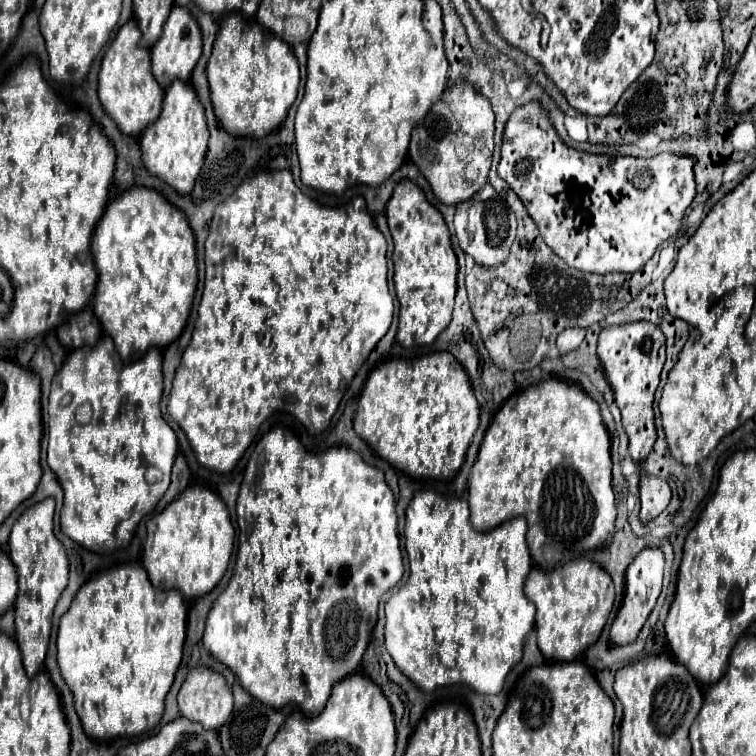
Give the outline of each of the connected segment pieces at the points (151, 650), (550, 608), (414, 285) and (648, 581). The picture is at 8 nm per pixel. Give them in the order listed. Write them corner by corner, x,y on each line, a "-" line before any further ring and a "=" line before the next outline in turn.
140,564
128,566
126,574
102,576
90,580
78,590
70,610
62,616
58,628
58,666
64,682
72,690
74,708
80,716
86,736
110,740
126,734
152,730
164,712
164,698
174,682
182,662
182,644
186,638
186,602
178,590
158,592
152,588
146,570
=
578,558
578,562
570,562
570,566
560,566
548,574
532,568
526,580
526,596
536,604
538,648
544,658
576,660
600,638
614,604
614,584
592,560
=
402,180
386,206
386,218
394,240
394,284
400,300
400,322
396,342
404,348
432,344
450,324
458,262
452,250
450,232
442,214
426,200
424,192
410,180
=
638,556
628,572
626,572
626,596
622,602
622,608
618,610
612,628
610,628
610,642
614,644
630,644
638,636
638,630
646,622
648,614
652,612
656,598
662,588
662,568
664,568
664,558
662,556

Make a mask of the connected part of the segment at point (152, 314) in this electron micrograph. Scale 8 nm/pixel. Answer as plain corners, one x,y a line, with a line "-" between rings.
134,186
108,204
92,236
92,254
98,270
94,314
98,314
106,334
112,336
120,358
130,364
134,358
142,358
148,348
164,348
172,344
186,326
198,284
194,234
184,212
172,206
156,190

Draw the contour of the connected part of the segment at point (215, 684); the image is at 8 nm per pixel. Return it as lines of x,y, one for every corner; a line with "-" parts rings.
204,666
188,672
178,694
180,714
214,732
218,732
232,714
232,702
232,690
224,676

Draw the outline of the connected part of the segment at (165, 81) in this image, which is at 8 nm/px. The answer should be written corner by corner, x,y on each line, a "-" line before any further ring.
174,6
166,24
164,24
162,36
152,46
152,74
154,74
156,82
162,88
168,88
170,82
174,82
174,80
188,82
192,68
196,66
200,54
202,54
202,34
200,34
198,22
194,20
194,16
186,8

